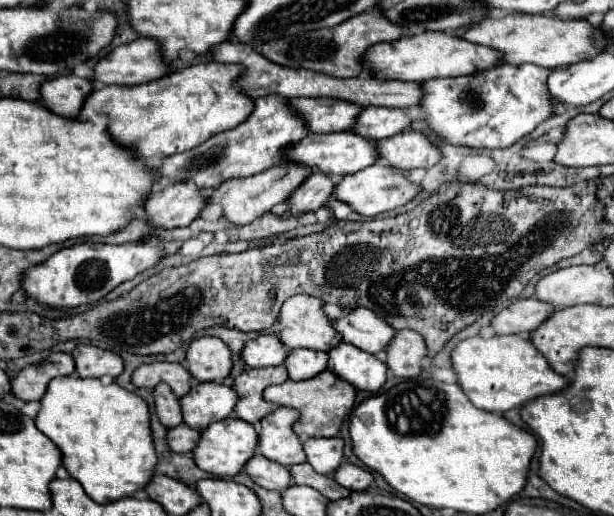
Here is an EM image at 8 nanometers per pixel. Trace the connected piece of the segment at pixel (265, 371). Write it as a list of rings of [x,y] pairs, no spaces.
[[[263,367],[263,369],[245,369],[233,379],[233,389],[239,393],[239,401],[233,409],[237,419],[247,423],[261,421],[267,413],[275,411],[277,405],[263,399],[263,389],[273,383],[287,381],[285,367]]]

